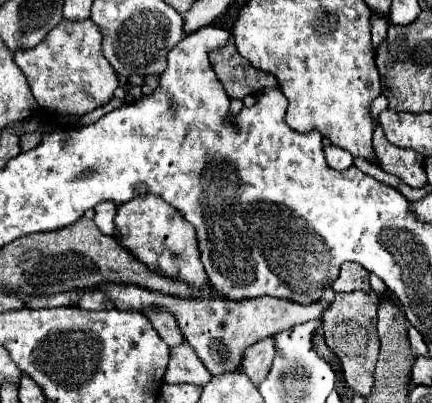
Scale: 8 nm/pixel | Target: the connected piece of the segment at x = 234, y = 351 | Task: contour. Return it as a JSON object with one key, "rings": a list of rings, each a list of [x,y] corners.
{"rings":[[[98,285],[114,303],[116,309],[132,309],[132,311],[150,311],[150,309],[168,309],[178,319],[180,331],[184,339],[194,347],[200,359],[206,363],[206,369],[212,375],[222,375],[226,371],[238,369],[242,361],[242,351],[256,341],[270,337],[282,327],[294,327],[298,323],[306,323],[310,319],[320,319],[322,311],[332,303],[334,295],[324,295],[324,299],[308,305],[300,305],[290,299],[276,297],[254,297],[242,301],[226,301],[226,299],[174,299],[172,295],[158,295],[156,291],[146,291],[142,287],[126,287],[126,285]]]}

